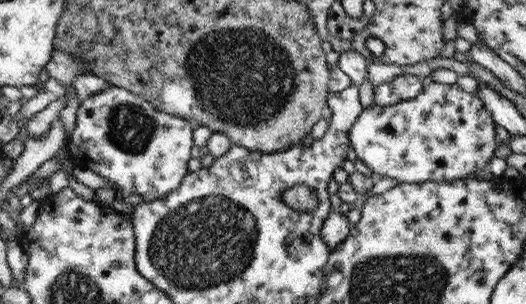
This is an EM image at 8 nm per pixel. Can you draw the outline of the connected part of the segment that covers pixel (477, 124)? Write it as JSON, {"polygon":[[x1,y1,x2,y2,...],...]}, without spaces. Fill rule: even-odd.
{"polygon":[[431,83,418,97,390,106,364,108,348,134,357,159,375,173,375,177,396,179,399,183,452,182,474,177,489,164,496,142,496,124,478,94,464,92,456,83]]}

